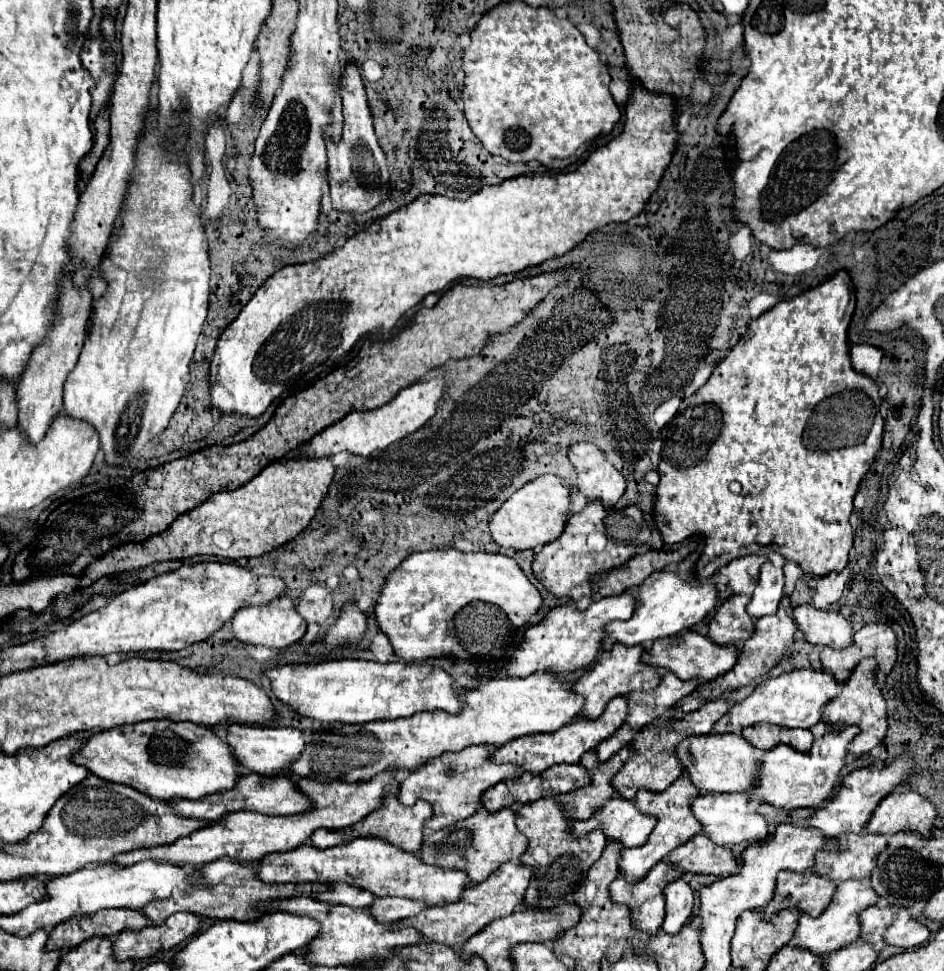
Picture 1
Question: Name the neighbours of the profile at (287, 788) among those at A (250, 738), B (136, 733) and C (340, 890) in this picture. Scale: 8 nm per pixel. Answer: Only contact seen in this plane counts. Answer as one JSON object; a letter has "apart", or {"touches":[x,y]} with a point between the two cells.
{"A":{"touches":[264,774]},"B":{"touches":[206,795]},"C":"apart"}

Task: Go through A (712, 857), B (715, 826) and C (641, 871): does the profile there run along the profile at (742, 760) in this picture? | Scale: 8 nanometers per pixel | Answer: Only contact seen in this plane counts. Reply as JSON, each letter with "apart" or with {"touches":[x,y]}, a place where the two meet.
{"A":"apart","B":{"touches":[723,792]},"C":{"touches":[690,781]}}

